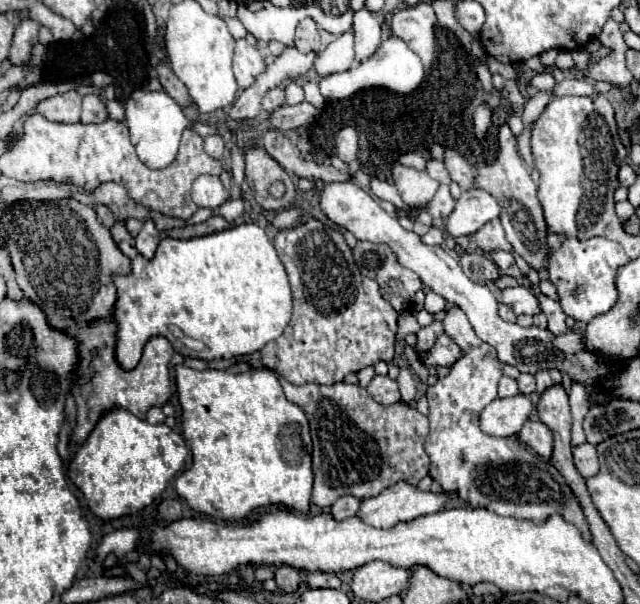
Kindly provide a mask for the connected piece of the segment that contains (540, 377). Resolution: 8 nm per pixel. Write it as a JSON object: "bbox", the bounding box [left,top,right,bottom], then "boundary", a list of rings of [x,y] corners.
{"bbox":[535,370,563,396],"boundary":[[[557,370],[537,372],[537,374],[535,374],[535,380],[537,380],[537,394],[539,394],[539,396],[541,396],[541,392],[545,392],[545,388],[551,388],[551,386],[557,386],[557,384],[563,382],[561,372],[557,372]]]}

